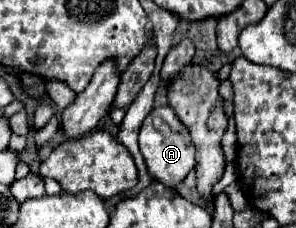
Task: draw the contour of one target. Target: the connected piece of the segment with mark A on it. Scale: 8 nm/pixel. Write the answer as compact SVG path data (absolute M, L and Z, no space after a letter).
M154 110L148 120L144 120L144 128L140 130L140 150L144 154L144 160L146 160L146 166L148 166L148 172L154 180L162 182L166 188L174 190L186 176L190 170L194 170L196 166L196 148L194 144L190 142L190 136L188 136L188 130L178 122L176 116L172 116L172 110L170 110L170 118L162 118L162 122L166 126L170 126L170 132L168 134L162 134L156 130L154 126L154 118L158 116L160 110Z

